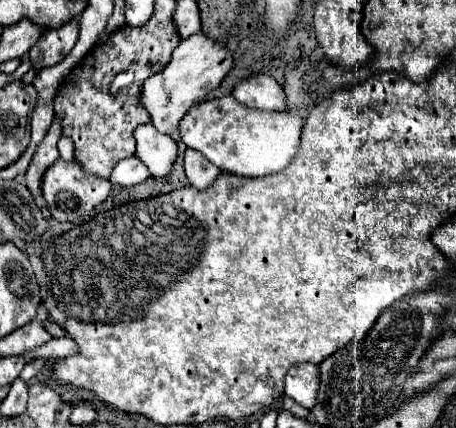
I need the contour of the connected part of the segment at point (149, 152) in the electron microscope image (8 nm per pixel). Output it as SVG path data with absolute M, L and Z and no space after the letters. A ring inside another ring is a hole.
M141 124L133 132L137 142L135 156L151 170L153 176L165 176L175 158L177 158L177 144L171 136L159 134L151 124Z

